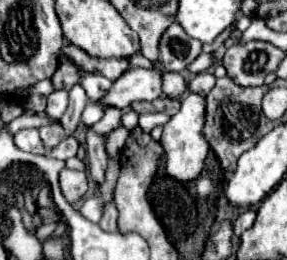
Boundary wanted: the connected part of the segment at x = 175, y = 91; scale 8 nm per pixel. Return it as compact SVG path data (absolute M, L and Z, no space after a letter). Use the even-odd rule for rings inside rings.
M163 73L163 91L167 97L179 97L185 89L185 79L179 73Z

